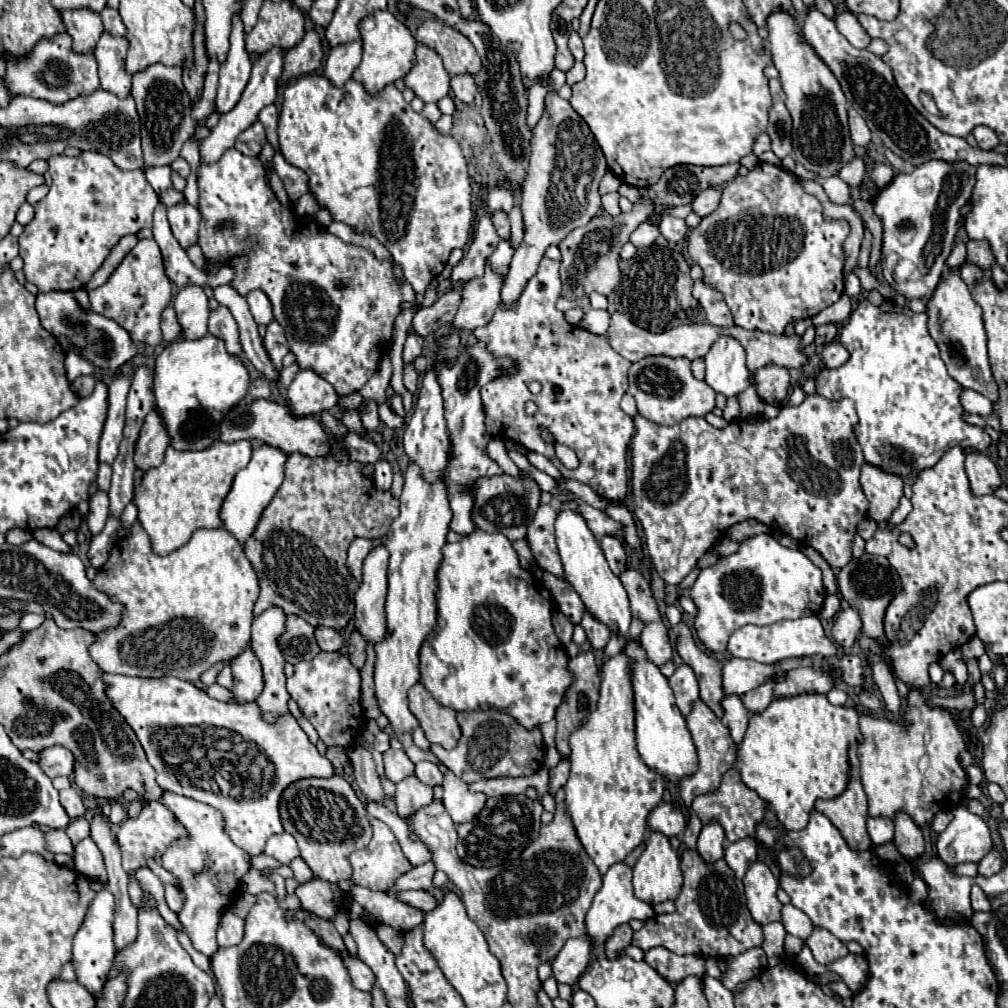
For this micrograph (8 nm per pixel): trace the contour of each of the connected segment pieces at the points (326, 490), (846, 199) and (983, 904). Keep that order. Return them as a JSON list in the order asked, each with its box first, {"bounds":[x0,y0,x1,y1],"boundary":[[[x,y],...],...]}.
[{"bounds":[245,454,399,632],"boundary":[[[289,454],[285,462],[285,480],[265,508],[257,524],[257,532],[253,532],[249,544],[245,544],[245,556],[257,572],[261,586],[253,616],[259,616],[267,608],[277,606],[285,614],[297,614],[313,626],[329,626],[337,632],[343,630],[353,618],[355,592],[359,582],[355,582],[347,570],[347,548],[355,538],[383,540],[391,522],[397,518],[399,500],[395,500],[389,490],[379,492],[371,480],[363,478],[359,474],[359,462],[339,462],[335,458],[337,456],[309,458],[303,454]]]},{"bounds":[817,176,853,206],"boundary":[[[833,176],[833,178],[829,178],[829,180],[817,180],[817,182],[819,182],[819,184],[825,188],[825,192],[829,194],[829,198],[831,198],[833,202],[853,206],[851,188],[849,188],[849,184],[845,184],[841,178]]]},{"bounds":[971,884,989,910],"boundary":[[[975,884],[973,886],[973,890],[971,890],[971,906],[973,906],[973,910],[989,910],[989,902],[987,902],[987,896],[985,896],[985,892]]]}]

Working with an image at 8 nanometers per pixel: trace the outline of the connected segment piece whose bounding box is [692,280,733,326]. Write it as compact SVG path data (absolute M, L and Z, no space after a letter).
M699 280L693 284L692 294L699 300L699 304L705 308L709 322L721 322L721 326L733 326L731 312L727 308L723 296L717 290L709 288L703 280Z

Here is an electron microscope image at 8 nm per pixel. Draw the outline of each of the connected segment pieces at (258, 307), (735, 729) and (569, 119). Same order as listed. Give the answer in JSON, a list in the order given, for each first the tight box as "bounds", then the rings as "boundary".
[{"bounds":[247,292,273,324],"boundary":[[[249,292],[247,294],[247,304],[251,308],[251,314],[257,324],[271,324],[273,314],[271,314],[271,304],[269,298],[263,292]]]},{"bounds":[721,694,749,744],"boundary":[[[727,694],[725,700],[723,700],[723,708],[725,708],[725,714],[721,718],[723,726],[729,728],[731,732],[731,738],[735,740],[735,744],[739,744],[743,740],[743,734],[749,726],[749,712],[747,708],[741,704],[741,698],[739,696],[733,696],[733,694]]]},{"bounds":[501,94,609,308],"boundary":[[[557,94],[545,98],[545,112],[537,122],[531,138],[529,168],[523,180],[521,212],[525,220],[525,238],[519,250],[513,254],[511,268],[503,278],[501,286],[501,308],[515,308],[527,280],[535,276],[539,262],[547,246],[561,242],[575,228],[589,224],[589,220],[599,212],[599,180],[609,172],[605,156],[595,142],[589,126],[577,116],[571,104]]]}]

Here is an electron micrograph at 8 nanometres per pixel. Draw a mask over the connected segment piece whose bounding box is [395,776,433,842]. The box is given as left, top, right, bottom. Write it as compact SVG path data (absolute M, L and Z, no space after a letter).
M407 776L397 784L397 796L395 796L397 814L409 826L409 838L413 842L419 842L419 836L413 832L413 824L411 824L413 812L431 802L433 802L433 788L421 784L415 776Z

